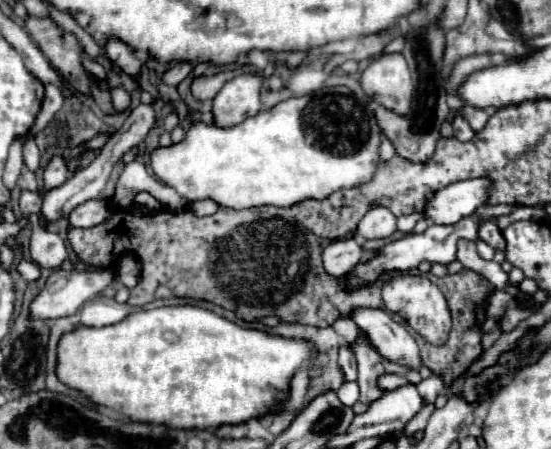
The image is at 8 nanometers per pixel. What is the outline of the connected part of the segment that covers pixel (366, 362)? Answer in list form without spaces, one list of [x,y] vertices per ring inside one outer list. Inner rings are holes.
[[[359,339],[351,347],[353,347],[355,357],[357,357],[357,365],[359,365],[357,383],[361,387],[361,397],[353,405],[353,411],[363,413],[369,407],[369,403],[383,393],[383,389],[379,389],[375,385],[377,377],[383,373],[383,365],[381,365],[381,355],[369,345],[367,339]]]

